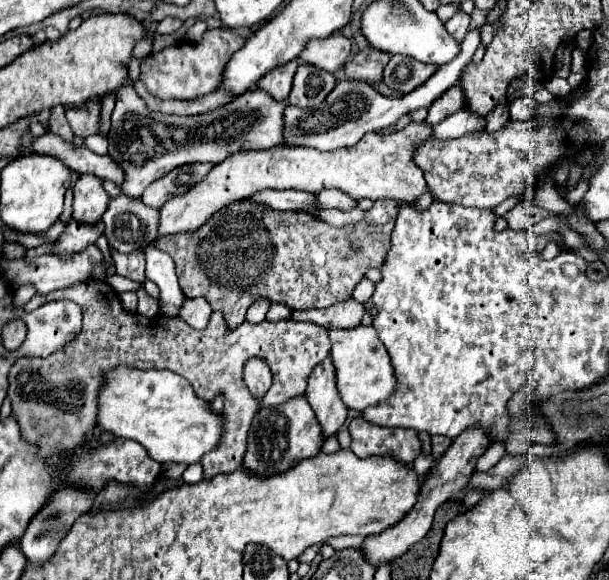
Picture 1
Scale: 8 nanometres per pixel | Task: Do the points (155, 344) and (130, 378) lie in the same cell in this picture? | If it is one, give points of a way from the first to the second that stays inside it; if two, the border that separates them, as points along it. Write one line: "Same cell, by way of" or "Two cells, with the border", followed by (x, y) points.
Two cells, with the border (103, 375), (106, 371), (110, 371), (110, 369), (115, 369), (118, 365), (127, 365), (128, 367), (135, 367), (141, 370), (170, 371)

